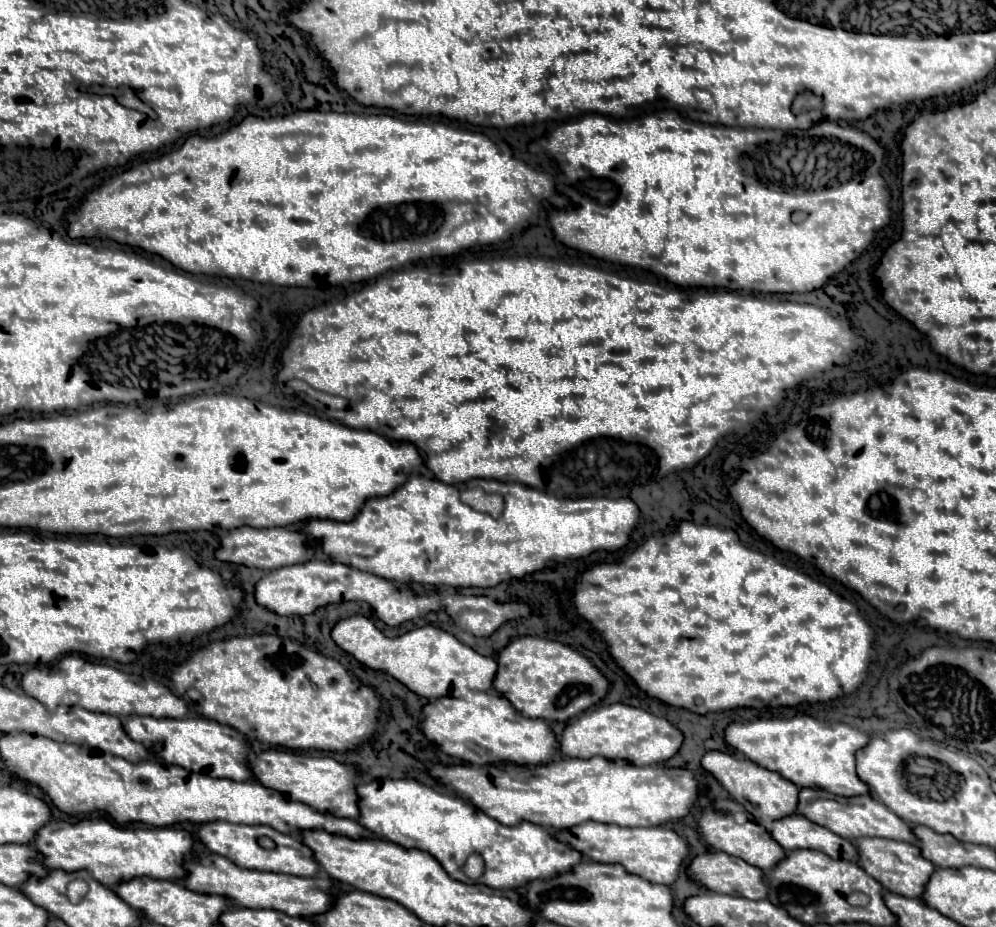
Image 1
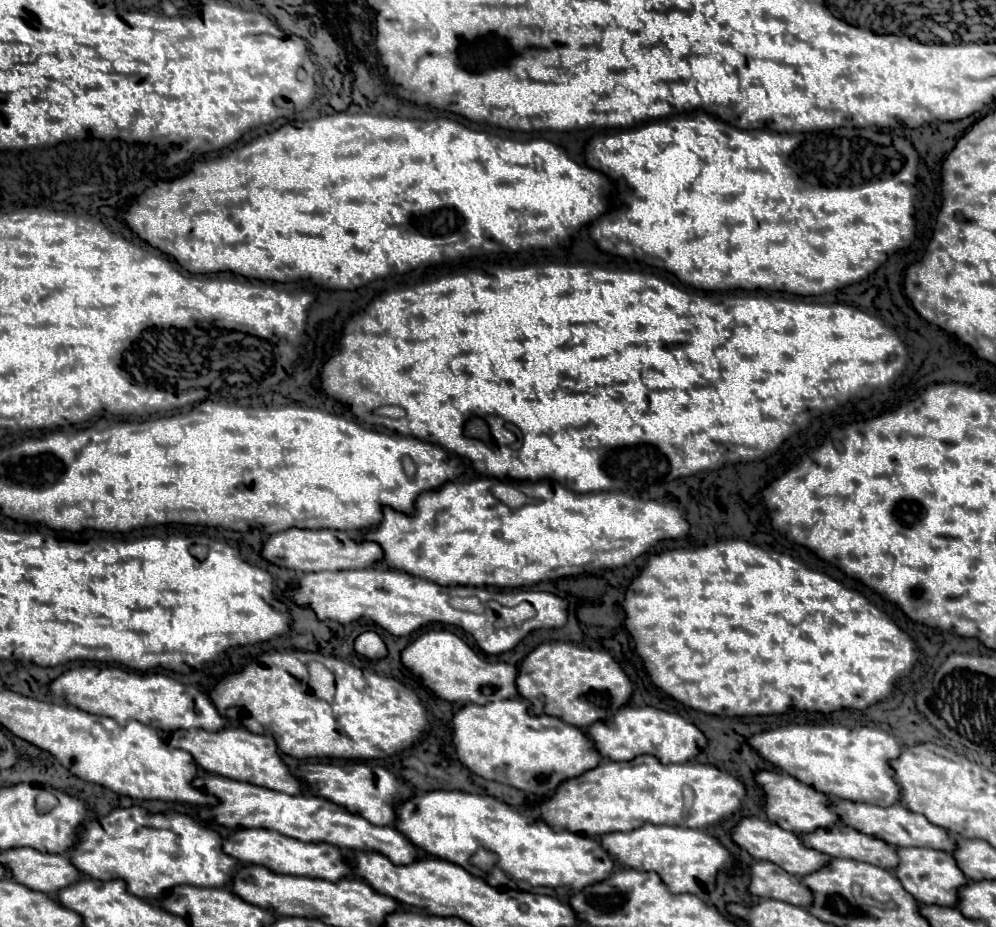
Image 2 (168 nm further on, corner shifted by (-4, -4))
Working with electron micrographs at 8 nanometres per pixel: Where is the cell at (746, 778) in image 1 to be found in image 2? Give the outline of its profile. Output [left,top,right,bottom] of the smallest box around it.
[755,772,839,834]

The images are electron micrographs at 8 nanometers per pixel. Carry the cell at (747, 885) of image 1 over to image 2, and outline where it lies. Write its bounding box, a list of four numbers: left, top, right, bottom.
[747,862,811,906]

